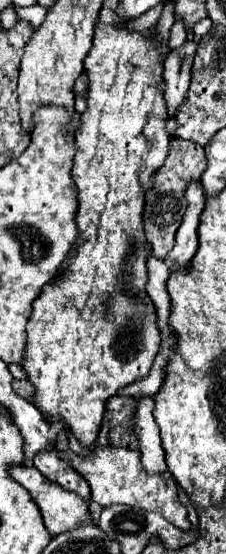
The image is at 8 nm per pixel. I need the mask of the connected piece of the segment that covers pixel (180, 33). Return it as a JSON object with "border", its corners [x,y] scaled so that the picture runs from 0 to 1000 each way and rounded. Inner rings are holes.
{"border":[[[801,34],[774,38],[774,45],[757,49],[757,67],[748,67],[748,85],[783,88],[827,74],[827,60],[819,60],[819,45]]]}

